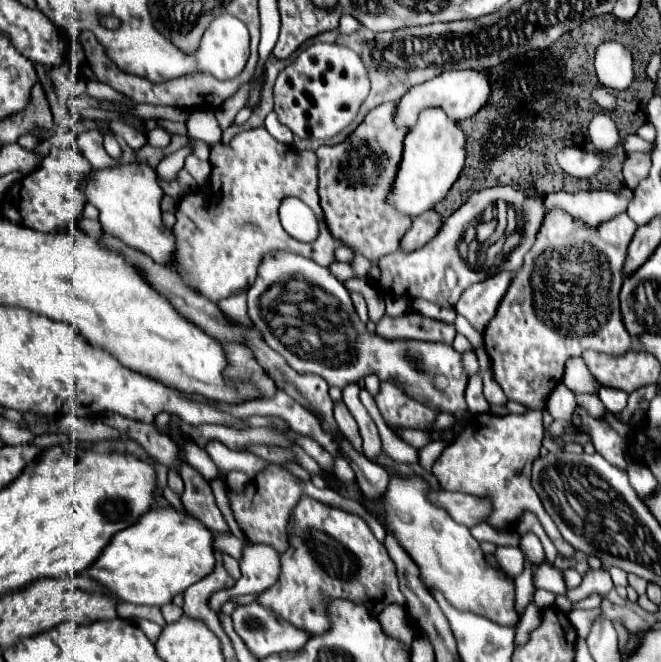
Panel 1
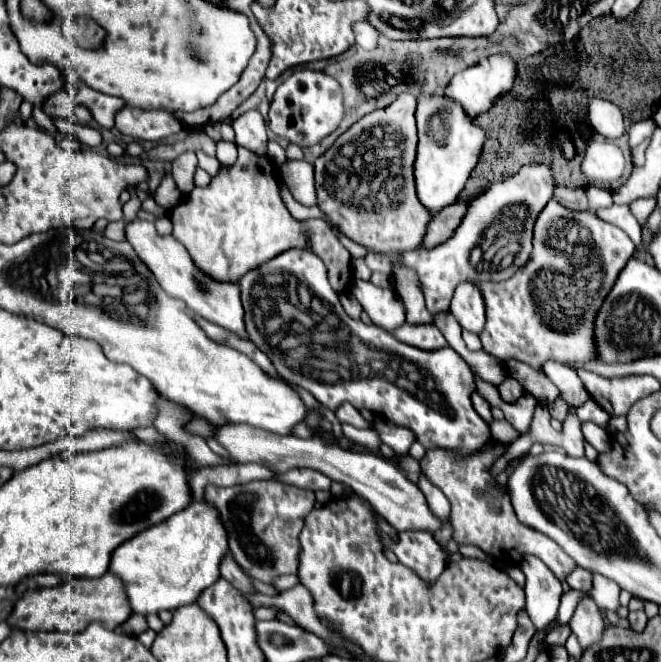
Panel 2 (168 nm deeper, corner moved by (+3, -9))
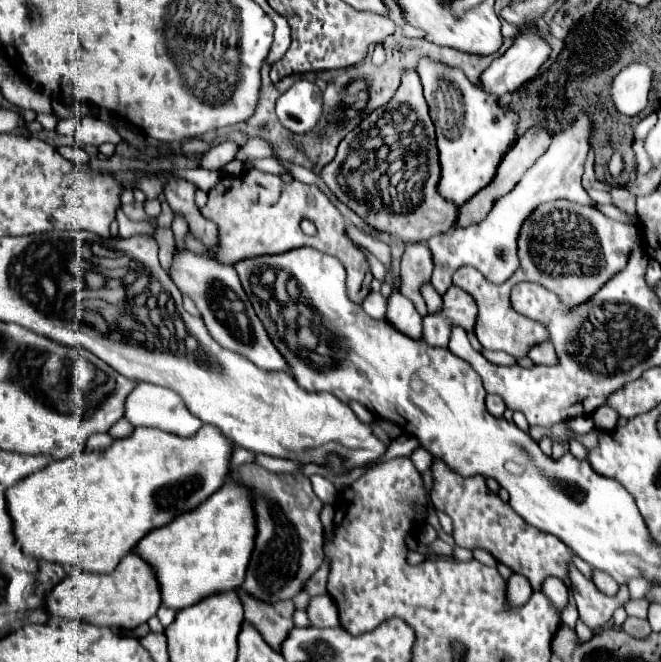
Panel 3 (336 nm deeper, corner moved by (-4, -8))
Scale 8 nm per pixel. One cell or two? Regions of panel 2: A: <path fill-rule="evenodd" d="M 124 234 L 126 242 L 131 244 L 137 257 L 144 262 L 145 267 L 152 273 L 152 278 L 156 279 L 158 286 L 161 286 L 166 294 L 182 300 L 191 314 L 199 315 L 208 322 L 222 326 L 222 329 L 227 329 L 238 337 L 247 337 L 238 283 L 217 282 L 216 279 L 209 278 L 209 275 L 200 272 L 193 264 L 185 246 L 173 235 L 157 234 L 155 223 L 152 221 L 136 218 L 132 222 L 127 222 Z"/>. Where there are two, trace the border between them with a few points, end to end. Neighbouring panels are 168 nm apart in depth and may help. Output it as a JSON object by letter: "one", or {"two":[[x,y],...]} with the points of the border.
{"A":"one"}

